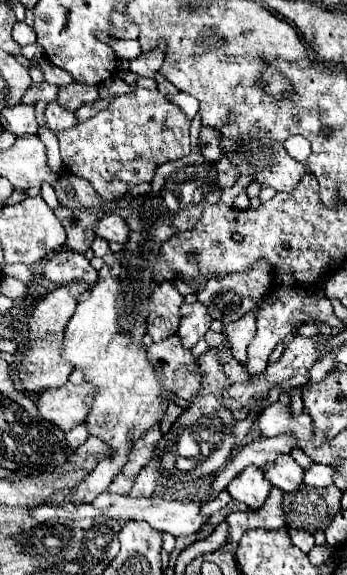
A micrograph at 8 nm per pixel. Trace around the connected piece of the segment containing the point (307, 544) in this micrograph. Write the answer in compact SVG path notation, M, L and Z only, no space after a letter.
M289 528L289 536L293 540L293 544L303 550L303 552L311 552L315 546L315 540L311 534L307 534L305 530L297 530L297 528Z

